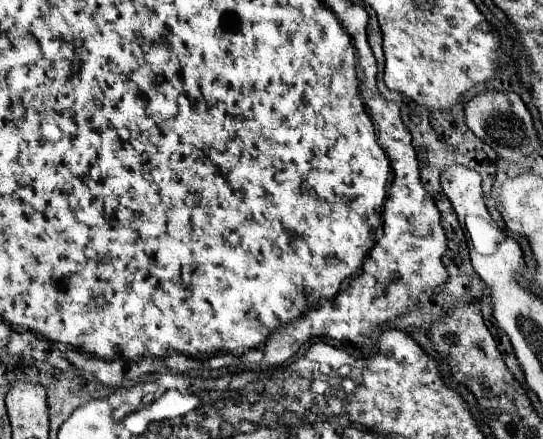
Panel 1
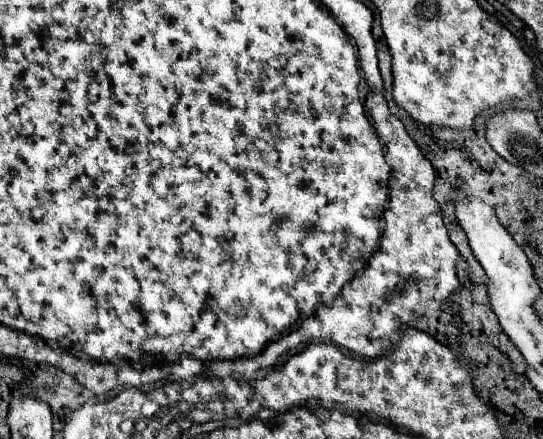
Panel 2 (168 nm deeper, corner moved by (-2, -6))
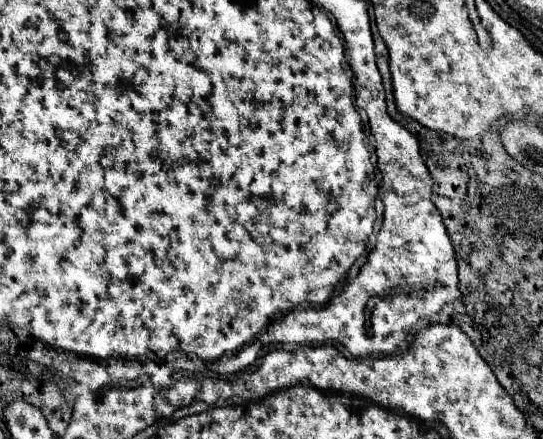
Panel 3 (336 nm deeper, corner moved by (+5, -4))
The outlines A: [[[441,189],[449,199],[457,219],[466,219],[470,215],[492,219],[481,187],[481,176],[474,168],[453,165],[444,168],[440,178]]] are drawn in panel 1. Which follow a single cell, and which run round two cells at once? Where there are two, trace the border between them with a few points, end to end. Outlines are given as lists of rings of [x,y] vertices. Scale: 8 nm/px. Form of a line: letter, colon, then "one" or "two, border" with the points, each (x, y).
A: one

